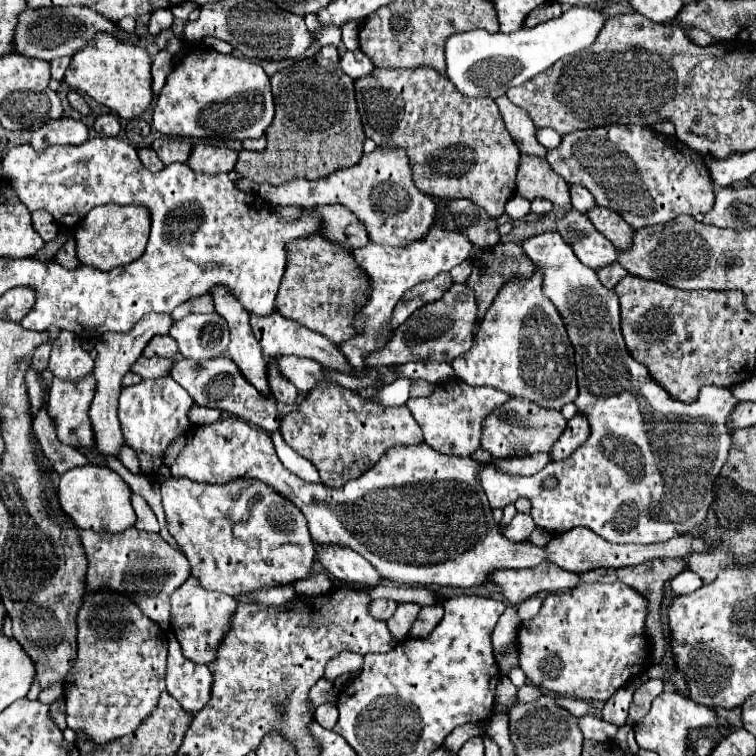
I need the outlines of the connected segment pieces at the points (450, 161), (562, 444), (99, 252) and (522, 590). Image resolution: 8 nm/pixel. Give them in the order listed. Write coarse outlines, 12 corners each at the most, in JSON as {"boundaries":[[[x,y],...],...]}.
{"boundaries":[[[427,66],[355,82],[367,138],[491,218],[519,150],[491,98]],[[575,414],[551,450],[561,460],[589,438],[589,422]],[[141,204],[97,206],[75,230],[81,264],[99,270],[145,252]],[[547,562],[529,570],[493,570],[487,582],[509,604],[541,592],[565,592],[579,574]]]}

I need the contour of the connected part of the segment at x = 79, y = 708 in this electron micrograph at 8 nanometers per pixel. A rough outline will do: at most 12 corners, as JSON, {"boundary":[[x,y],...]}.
{"boundary":[[87,594],[67,726],[131,734],[165,690],[167,636]]}

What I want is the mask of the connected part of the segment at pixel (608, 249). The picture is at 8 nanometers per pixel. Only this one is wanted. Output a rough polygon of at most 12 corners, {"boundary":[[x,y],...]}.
{"boundary":[[569,210],[555,230],[593,270],[617,250],[583,212]]}

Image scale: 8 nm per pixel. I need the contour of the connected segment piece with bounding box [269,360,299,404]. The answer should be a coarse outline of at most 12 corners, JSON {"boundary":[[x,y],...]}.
{"boundary":[[269,362],[271,394],[283,404],[297,402],[299,390]]}

